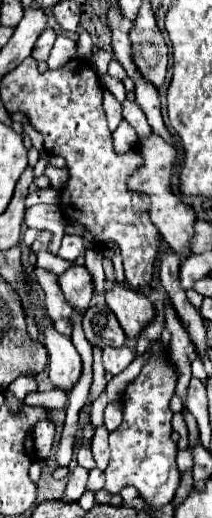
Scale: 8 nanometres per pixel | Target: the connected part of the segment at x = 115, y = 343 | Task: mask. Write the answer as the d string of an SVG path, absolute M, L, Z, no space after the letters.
M106 303L88 307L82 317L82 327L84 327L86 339L94 345L120 347L126 343L126 335L124 331L120 331L120 325L116 323L116 315L108 311Z

